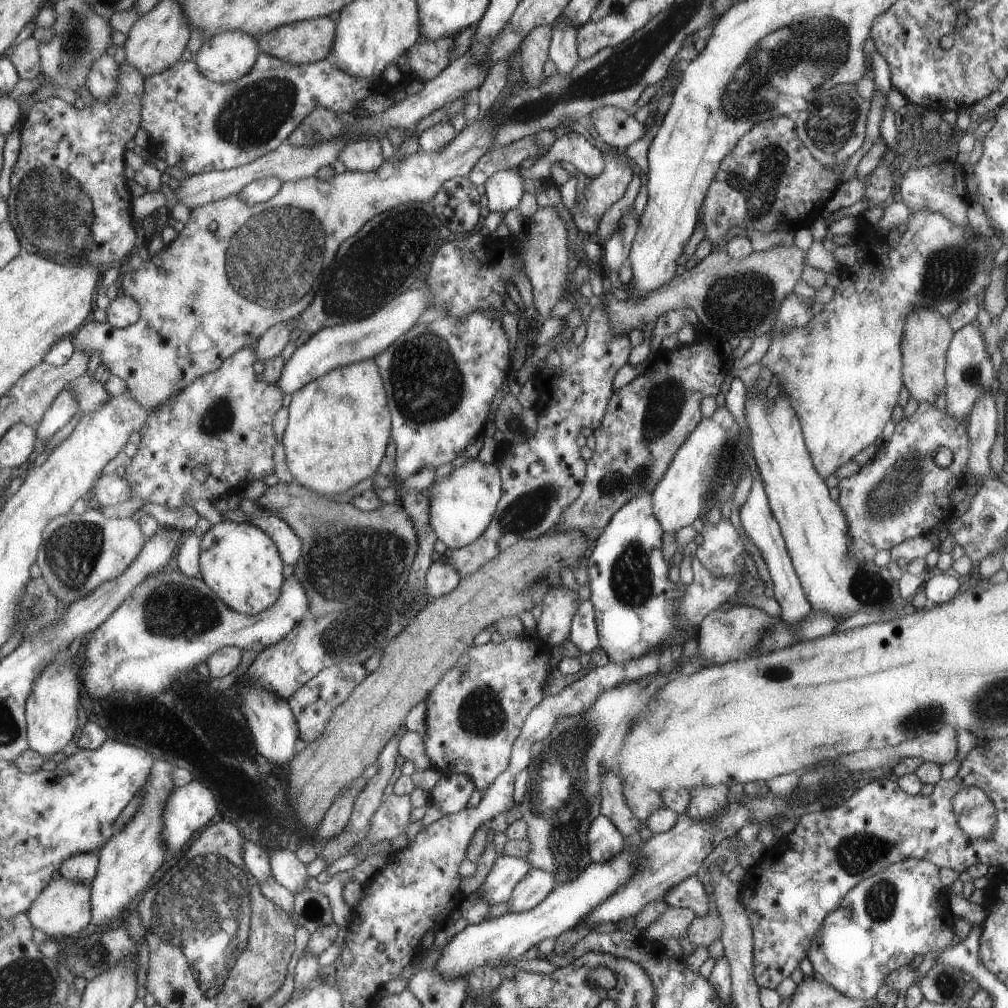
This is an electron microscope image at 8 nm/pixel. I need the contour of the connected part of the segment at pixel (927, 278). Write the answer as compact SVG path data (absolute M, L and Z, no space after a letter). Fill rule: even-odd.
M921 209L912 212L908 221L906 222L906 230L899 234L899 241L895 248L891 248L885 242L885 238L881 237L874 228L868 226L863 218L859 220L860 234L857 234L853 242L848 245L837 247L835 246L831 254L834 259L838 262L839 271L838 275L840 278L839 285L834 288L834 295L831 300L828 300L823 305L823 310L816 314L816 318L811 320L805 327L789 329L784 335L776 336L767 347L765 354L760 358L761 367L770 370L777 378L779 387L781 388L781 395L788 396L788 403L792 406L798 420L800 421L800 427L804 435L804 443L808 448L809 456L812 459L813 468L816 469L817 474L824 480L827 476L831 476L841 464L851 460L859 450L869 446L871 442L875 442L875 438L879 438L883 426L887 424L889 416L891 416L891 410L897 403L897 394L899 394L899 388L901 388L901 354L899 354L899 346L901 346L901 339L904 334L904 320L906 319L907 313L913 309L919 307L931 307L938 313L941 313L944 317L949 316L953 311L956 310L960 304L969 297L975 297L975 295L984 290L989 282L989 277L995 263L993 257L995 251L989 254L987 252L987 237L979 238L974 236L968 224L963 227L953 225L952 221L948 221L943 215L930 211L929 209Z

